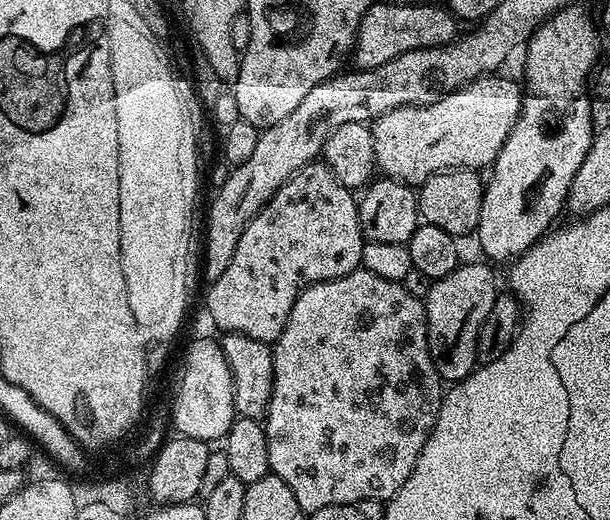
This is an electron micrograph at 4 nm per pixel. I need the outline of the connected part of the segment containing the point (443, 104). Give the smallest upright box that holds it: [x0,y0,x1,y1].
[373,75,524,186]

